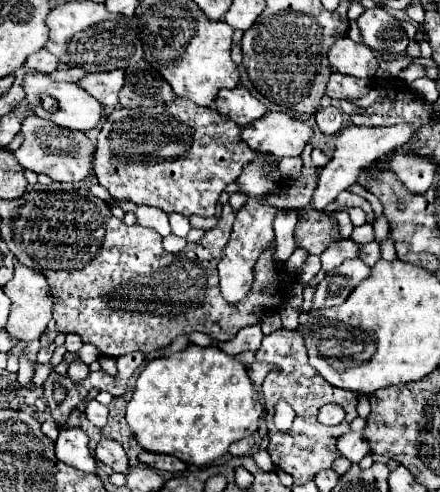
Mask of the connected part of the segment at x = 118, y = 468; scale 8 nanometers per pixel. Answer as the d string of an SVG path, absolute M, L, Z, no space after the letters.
M103 438L97 448L95 448L95 458L99 462L103 462L105 466L109 466L113 472L121 472L121 474L127 474L129 472L129 460L127 460L127 454L123 450L123 446L115 440L107 440Z

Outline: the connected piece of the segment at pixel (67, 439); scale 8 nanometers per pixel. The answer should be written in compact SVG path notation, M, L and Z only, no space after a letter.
M81 428L61 430L59 438L55 440L55 452L61 462L83 472L95 472L97 468L97 460L91 456L87 446L87 434Z

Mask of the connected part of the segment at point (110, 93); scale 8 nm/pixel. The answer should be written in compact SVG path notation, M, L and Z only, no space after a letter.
M123 70L113 72L99 72L99 74L87 74L79 86L87 90L93 98L97 98L105 108L115 108L119 104L117 94L123 86Z

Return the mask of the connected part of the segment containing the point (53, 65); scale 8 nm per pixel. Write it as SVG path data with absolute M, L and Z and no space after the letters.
M43 48L37 54L29 56L25 66L31 68L31 70L37 70L37 72L43 72L43 74L51 74L51 72L55 72L59 68L59 62L57 62L57 58L53 54L49 54L49 50Z

